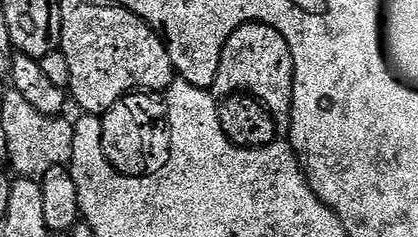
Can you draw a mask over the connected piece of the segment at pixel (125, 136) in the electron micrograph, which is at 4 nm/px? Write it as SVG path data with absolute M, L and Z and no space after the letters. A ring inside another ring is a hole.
M139 90L123 95L100 120L102 149L115 171L124 175L154 175L170 161L172 152L172 130L168 128L168 104L159 94Z

